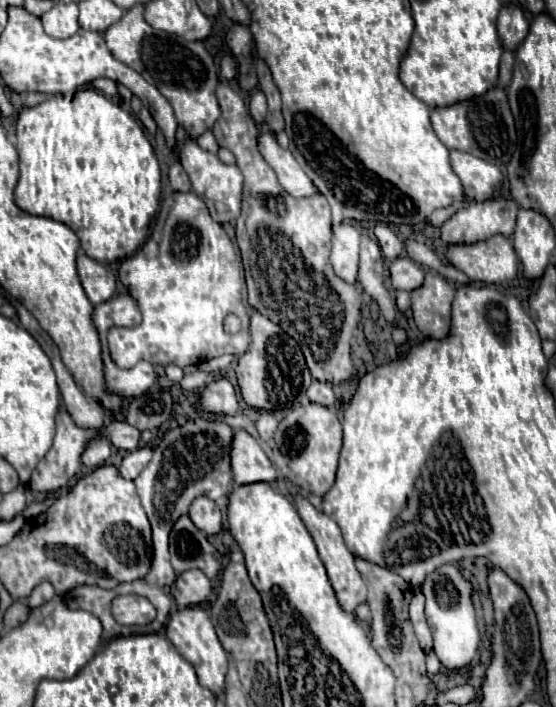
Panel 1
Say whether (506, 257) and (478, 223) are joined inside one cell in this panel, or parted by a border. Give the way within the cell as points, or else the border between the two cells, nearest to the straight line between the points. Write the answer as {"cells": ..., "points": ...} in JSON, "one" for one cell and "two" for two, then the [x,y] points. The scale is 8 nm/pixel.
{"cells":"two","points":[[447,246],[472,245],[476,242],[489,240],[492,236],[495,236],[499,233],[502,233],[504,236],[511,237]]}

